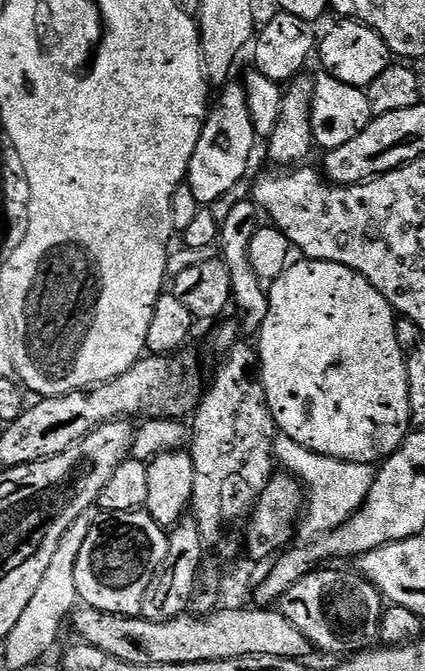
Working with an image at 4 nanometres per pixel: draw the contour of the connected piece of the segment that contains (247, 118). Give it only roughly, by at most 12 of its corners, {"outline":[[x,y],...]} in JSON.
{"outline":[[247,94],[211,105],[186,182],[201,206],[245,179],[256,142]]}

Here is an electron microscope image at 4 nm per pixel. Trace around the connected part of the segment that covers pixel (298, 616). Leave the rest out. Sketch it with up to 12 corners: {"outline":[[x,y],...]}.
{"outline":[[311,570],[278,601],[317,649],[380,640],[386,601],[365,576]]}

